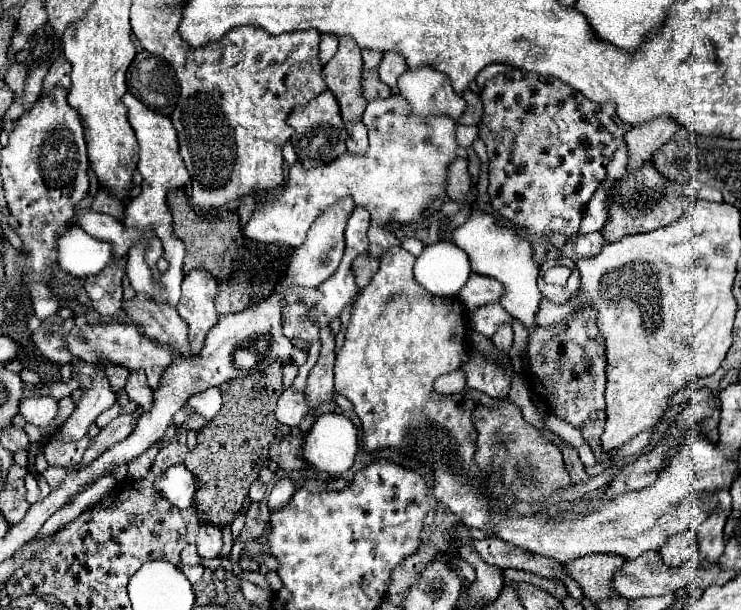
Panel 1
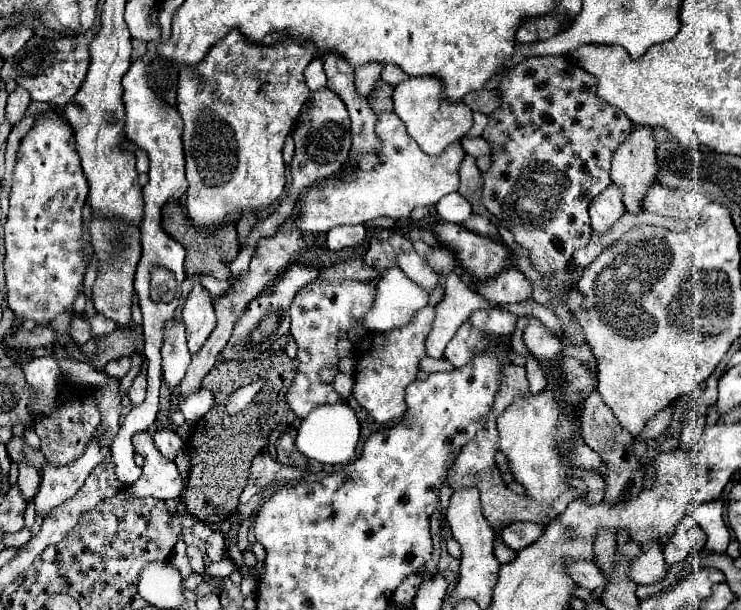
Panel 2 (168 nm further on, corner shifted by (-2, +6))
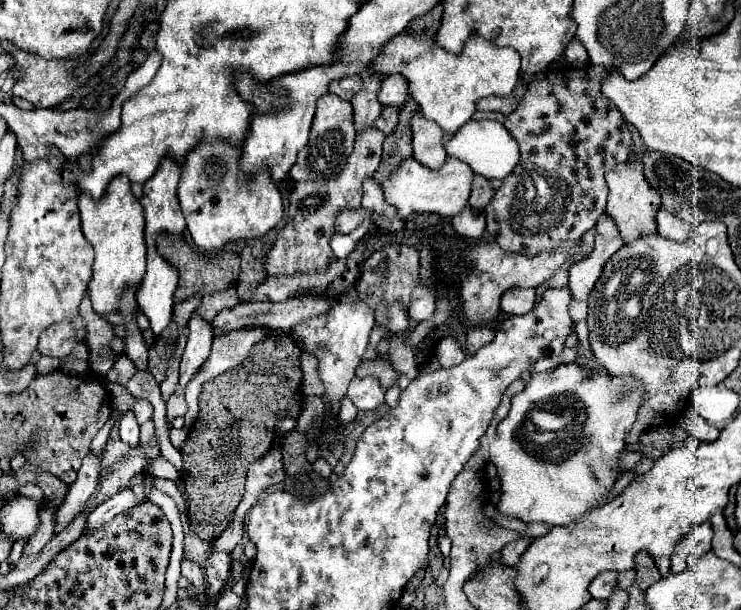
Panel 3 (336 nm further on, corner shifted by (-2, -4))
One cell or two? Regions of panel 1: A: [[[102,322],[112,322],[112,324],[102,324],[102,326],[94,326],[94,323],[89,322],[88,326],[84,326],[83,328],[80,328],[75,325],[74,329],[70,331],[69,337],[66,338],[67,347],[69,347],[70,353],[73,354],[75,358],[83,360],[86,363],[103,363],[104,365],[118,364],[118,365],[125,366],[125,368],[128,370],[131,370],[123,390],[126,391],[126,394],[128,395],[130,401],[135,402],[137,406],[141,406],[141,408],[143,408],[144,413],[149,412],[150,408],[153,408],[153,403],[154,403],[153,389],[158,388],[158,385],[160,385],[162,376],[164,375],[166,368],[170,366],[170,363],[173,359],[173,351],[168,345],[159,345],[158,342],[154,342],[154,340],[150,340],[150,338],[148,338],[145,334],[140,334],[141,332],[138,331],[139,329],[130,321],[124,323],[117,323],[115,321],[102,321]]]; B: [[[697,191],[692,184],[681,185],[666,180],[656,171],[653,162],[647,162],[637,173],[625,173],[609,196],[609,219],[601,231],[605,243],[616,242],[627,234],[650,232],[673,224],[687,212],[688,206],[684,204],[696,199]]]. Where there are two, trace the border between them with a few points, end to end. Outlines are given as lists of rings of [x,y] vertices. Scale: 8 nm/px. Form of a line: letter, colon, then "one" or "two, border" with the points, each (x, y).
A: two, border (131, 371), (141, 369), (152, 389)
B: one

